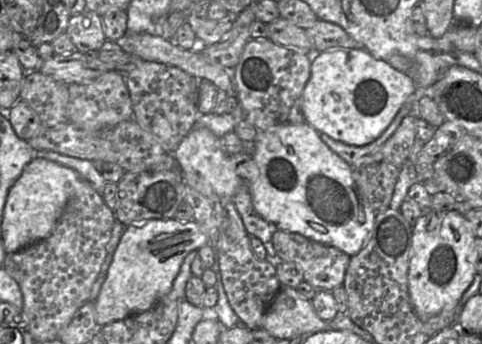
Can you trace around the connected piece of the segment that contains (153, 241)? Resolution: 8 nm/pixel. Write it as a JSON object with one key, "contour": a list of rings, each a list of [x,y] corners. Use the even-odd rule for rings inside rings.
{"contour":[[[148,220],[127,226],[95,301],[99,328],[153,307],[171,292],[185,257],[207,244],[209,237],[195,221]]]}

